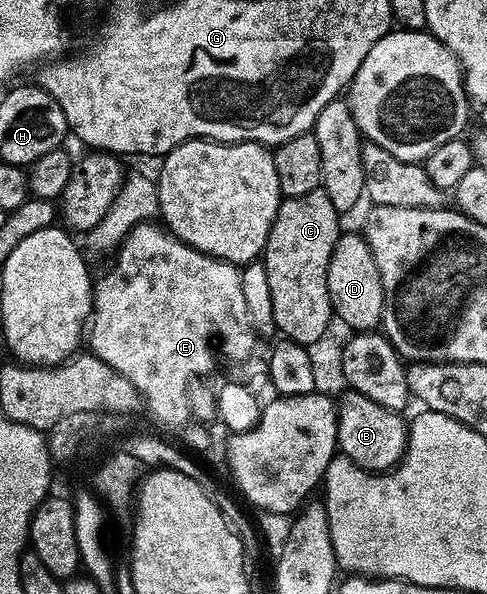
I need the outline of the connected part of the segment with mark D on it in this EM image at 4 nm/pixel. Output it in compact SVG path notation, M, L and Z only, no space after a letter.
M343 234L334 246L332 261L328 265L328 293L333 314L347 322L355 332L373 331L381 324L384 305L382 282L372 249L361 234Z

